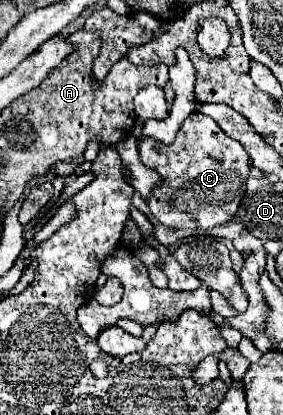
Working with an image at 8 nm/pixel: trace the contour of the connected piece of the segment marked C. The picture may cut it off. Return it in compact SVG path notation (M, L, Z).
M192 113L178 129L174 143L164 145L152 137L142 137L138 151L144 165L162 173L162 185L148 201L152 215L162 225L174 229L212 229L234 219L240 199L246 193L250 157L246 149L226 137L210 117Z

